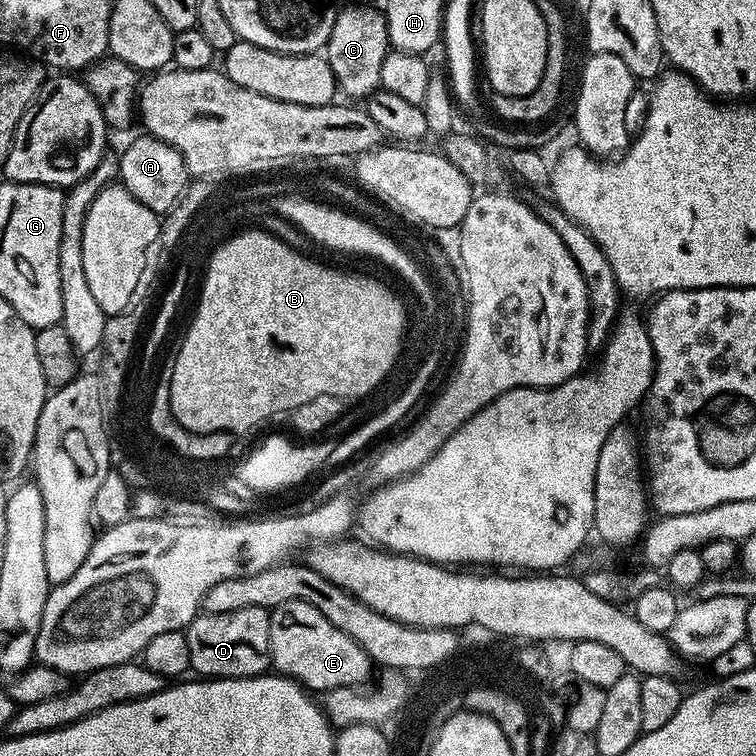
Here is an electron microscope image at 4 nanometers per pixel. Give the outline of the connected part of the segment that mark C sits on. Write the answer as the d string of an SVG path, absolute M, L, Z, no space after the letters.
M352 6L343 7L337 13L334 30L324 47L324 57L334 71L341 93L362 100L379 89L382 61L389 50L388 21L383 11L368 6Z

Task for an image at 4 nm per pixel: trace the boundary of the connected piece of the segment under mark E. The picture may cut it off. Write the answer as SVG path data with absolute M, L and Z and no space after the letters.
M282 602L269 611L268 617L271 667L279 675L292 677L297 684L303 684L316 694L329 692L331 688L338 686L360 686L373 675L374 665L366 650L362 650L362 646L358 646L358 642L354 642L350 634L338 630L334 622L330 622L318 609L310 606L310 602Z

